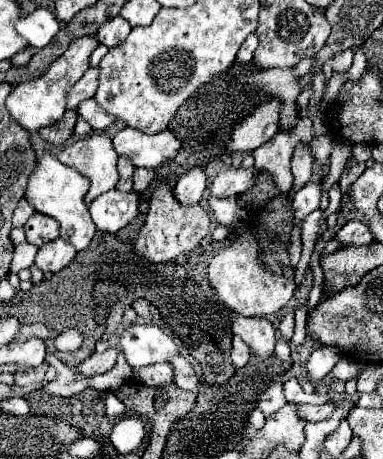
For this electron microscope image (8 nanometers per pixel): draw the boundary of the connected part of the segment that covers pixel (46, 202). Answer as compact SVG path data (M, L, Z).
M44 152L42 156L38 156L36 170L28 178L24 198L30 200L30 206L34 206L36 212L56 218L60 222L60 238L70 242L80 252L90 246L92 236L96 232L96 226L88 214L88 206L84 204L86 192L88 192L88 180L78 170L64 166L54 154Z

